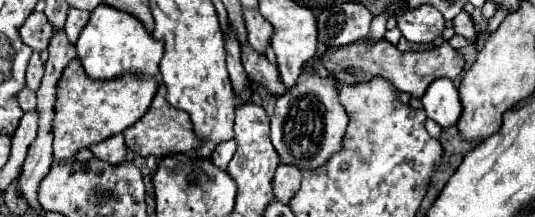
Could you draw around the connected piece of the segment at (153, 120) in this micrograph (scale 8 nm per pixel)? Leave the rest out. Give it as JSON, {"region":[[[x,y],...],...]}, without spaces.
{"region":[[[161,83],[155,97],[153,97],[153,103],[151,107],[147,109],[147,113],[137,121],[133,123],[131,127],[127,127],[123,131],[123,137],[125,137],[125,145],[139,157],[149,157],[149,155],[155,155],[157,159],[163,159],[167,155],[177,155],[177,153],[185,153],[185,155],[191,155],[193,149],[197,149],[199,145],[199,139],[193,137],[193,125],[189,121],[189,115],[185,111],[179,111],[175,107],[171,107],[165,99],[165,85]]]}

